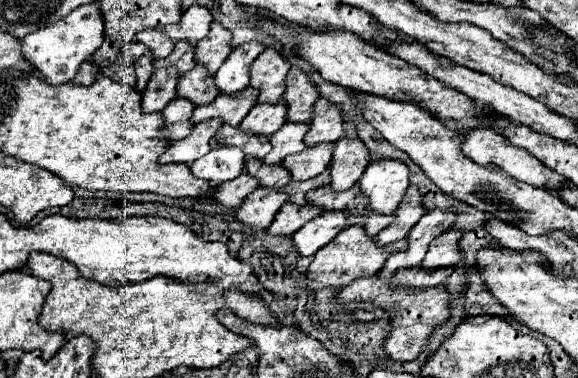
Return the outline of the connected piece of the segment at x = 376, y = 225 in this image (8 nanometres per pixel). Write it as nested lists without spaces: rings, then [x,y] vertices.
[[[366,213],[366,217],[348,217],[350,223],[356,223],[356,221],[362,221],[364,223],[364,229],[366,229],[366,235],[374,237],[382,231],[382,227],[388,227],[392,221],[394,221],[394,215],[380,215],[380,213]]]

